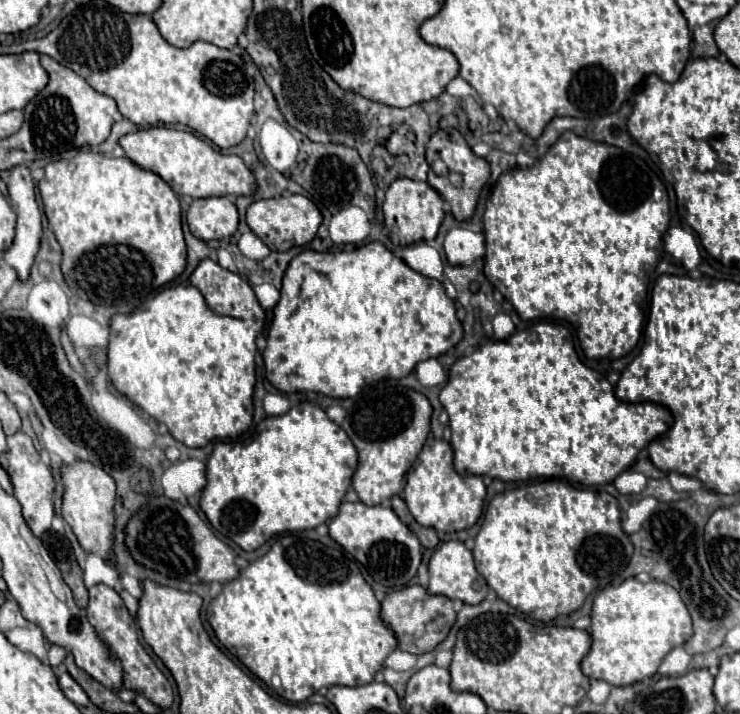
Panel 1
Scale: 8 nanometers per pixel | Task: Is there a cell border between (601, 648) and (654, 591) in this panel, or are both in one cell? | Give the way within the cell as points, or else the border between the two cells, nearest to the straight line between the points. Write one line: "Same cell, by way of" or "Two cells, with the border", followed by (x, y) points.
Same cell, by way of (630, 632)

